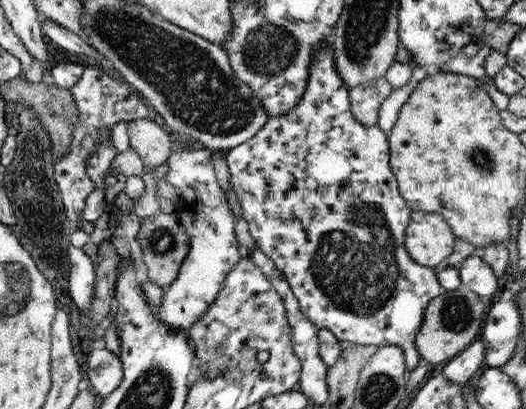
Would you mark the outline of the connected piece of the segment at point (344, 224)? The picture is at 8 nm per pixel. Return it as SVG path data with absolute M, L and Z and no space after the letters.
M332 39L325 40L317 52L313 52L309 65L309 80L303 98L291 112L283 116L270 117L267 123L249 141L232 147L227 151L227 162L232 190L235 191L243 212L242 217L247 221L250 236L258 248L265 253L269 260L285 277L290 289L297 299L300 311L318 329L332 332L339 341L348 341L351 345L397 346L405 353L405 369L407 374L418 367L421 357L416 349L415 341L427 305L435 297L445 293L437 280L437 269L428 268L414 263L411 255L405 249L405 230L411 219L412 209L399 193L398 183L389 165L390 149L387 139L388 132L381 130L378 124L363 124L353 116L349 104L349 87L343 83L335 66L335 57L331 47Z

